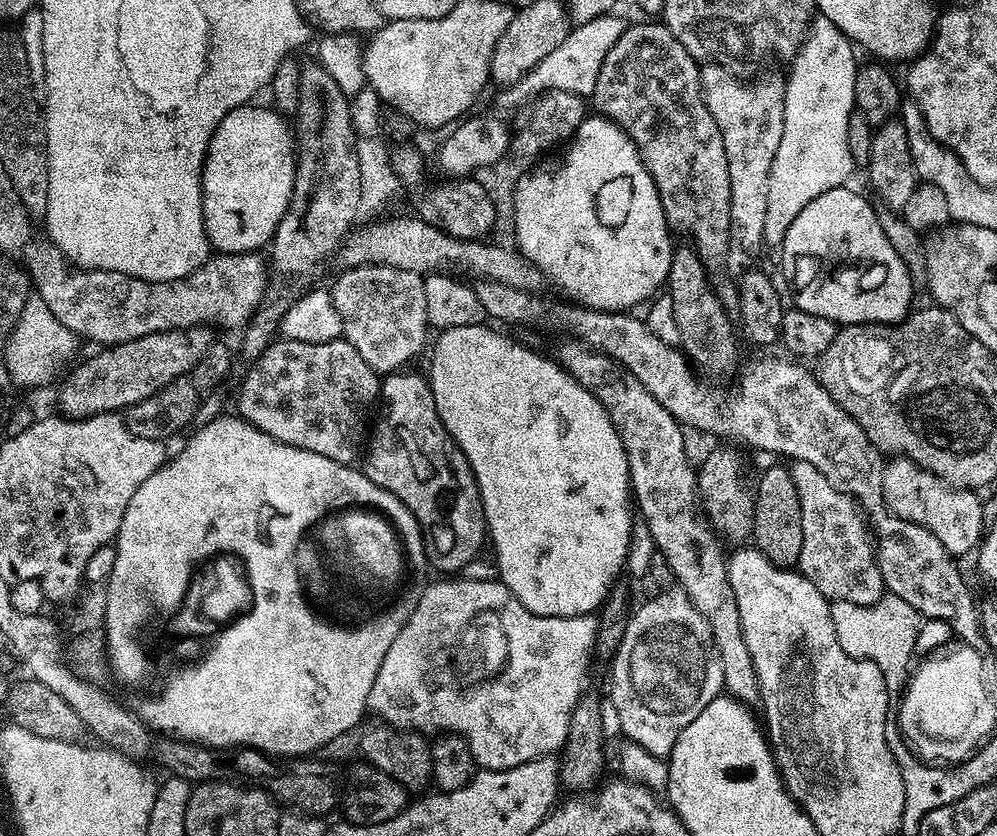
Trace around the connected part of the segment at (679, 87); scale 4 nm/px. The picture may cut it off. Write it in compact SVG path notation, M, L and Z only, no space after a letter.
M642 22L627 25L621 38L610 46L598 82L590 97L599 115L612 120L631 138L662 202L664 217L673 233L685 232L698 258L708 267L709 273L728 268L730 246L730 166L726 166L726 146L722 146L722 130L714 122L714 114L706 106L700 85L701 65L682 46L663 22Z

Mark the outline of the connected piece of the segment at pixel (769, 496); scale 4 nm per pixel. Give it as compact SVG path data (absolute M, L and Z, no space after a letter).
M772 462L768 469L760 476L760 481L755 481L754 495L756 505L752 508L752 535L751 543L770 562L774 562L780 568L795 569L800 562L802 554L802 502L798 502L798 486L794 486L791 467L780 462Z

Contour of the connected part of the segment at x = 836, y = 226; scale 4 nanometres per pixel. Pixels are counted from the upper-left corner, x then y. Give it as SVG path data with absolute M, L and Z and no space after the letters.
M845 186L826 190L826 194L818 194L794 222L790 222L790 230L786 230L786 238L782 245L784 251L784 276L792 283L792 300L795 307L806 310L806 314L818 314L818 318L830 318L837 326L847 326L849 324L898 324L905 316L913 311L912 290L914 283L911 274L902 258L899 257L897 250L890 244L890 239L886 238L886 233L882 230L882 225L877 216L877 209L872 208L872 204L864 196L859 196L856 192L851 192L851 187Z

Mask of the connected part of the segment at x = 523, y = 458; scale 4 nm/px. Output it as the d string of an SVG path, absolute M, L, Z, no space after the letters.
M487 323L478 325L454 326L453 328L445 328L439 333L440 336L431 345L432 348L432 365L426 371L426 379L434 394L434 406L438 410L438 418L444 423L444 429L452 436L452 440L460 449L464 451L464 457L470 462L472 473L476 479L476 485L480 490L480 501L484 507L484 522L486 525L487 535L490 537L490 548L494 553L496 567L500 569L500 580L514 594L514 598L518 598L518 602L522 602L522 606L526 606L526 610L530 610L539 616L586 616L595 613L607 601L610 593L613 591L616 579L620 576L620 571L625 571L628 563L628 547L632 542L632 525L634 523L634 497L632 495L632 479L630 478L630 470L628 469L628 459L626 458L626 450L622 446L622 438L618 438L618 430L614 430L614 422L610 418L610 414L602 406L602 402L598 402L598 398L586 386L582 386L582 382L578 382L564 367L555 359L543 356L540 352L535 352L532 348L527 348L524 344L519 344L516 340L511 340L508 336L503 336L500 332L488 328Z

